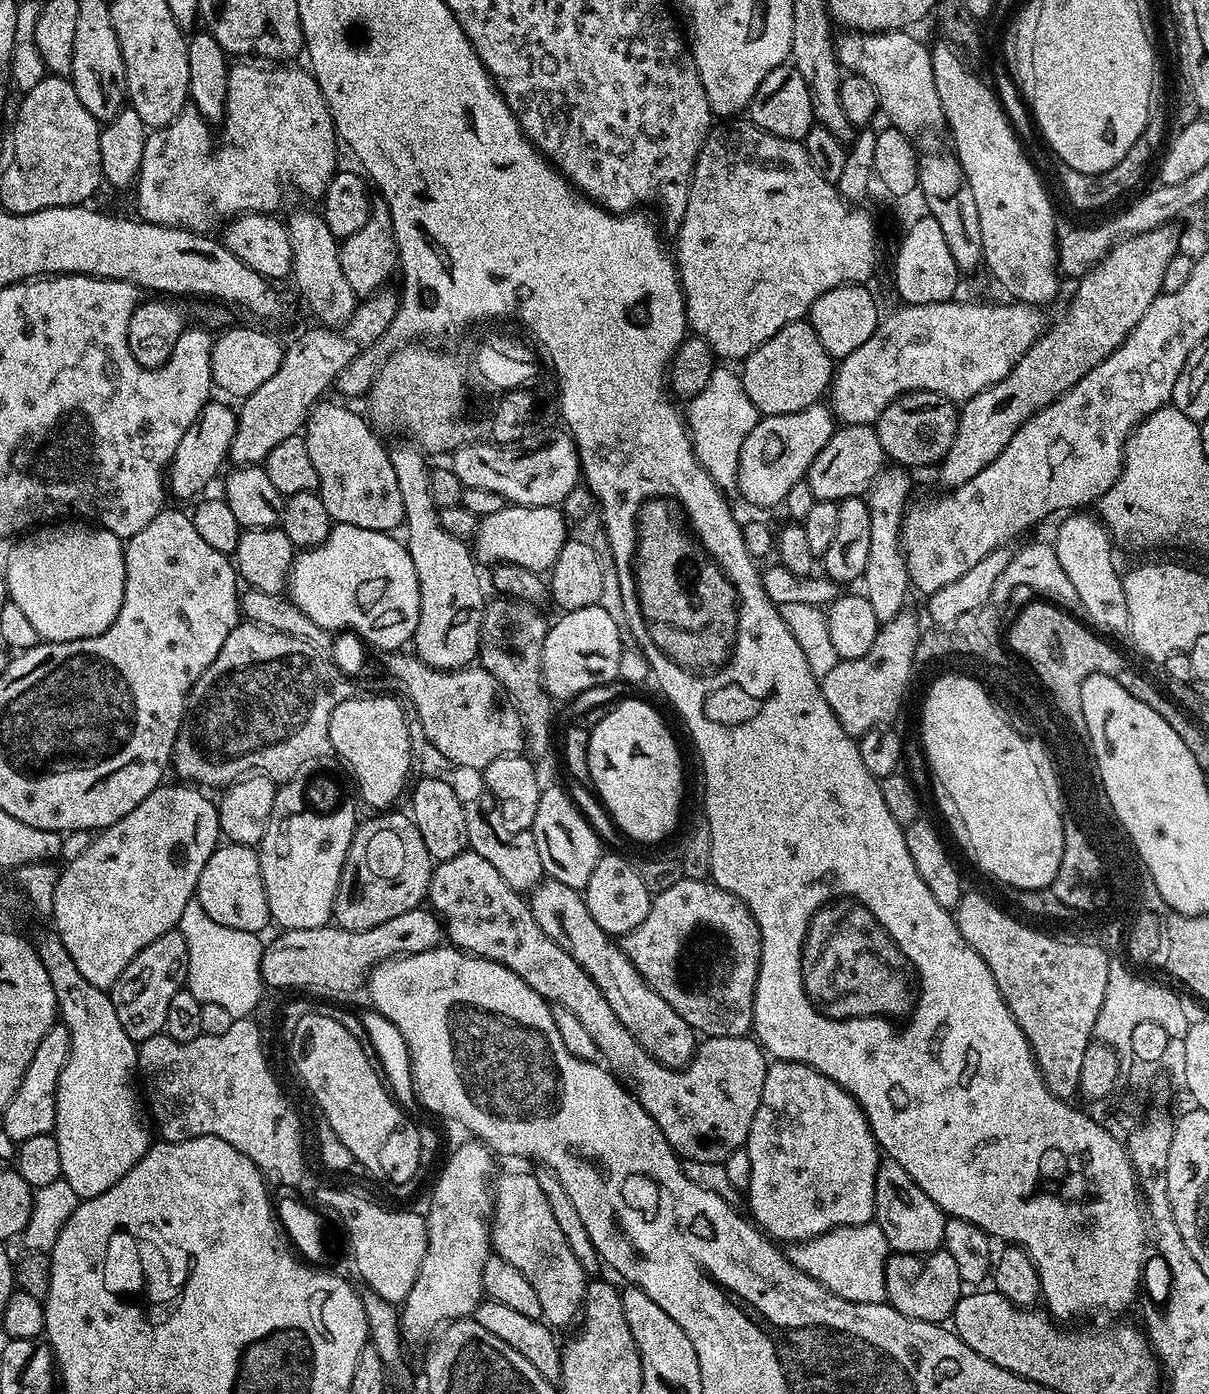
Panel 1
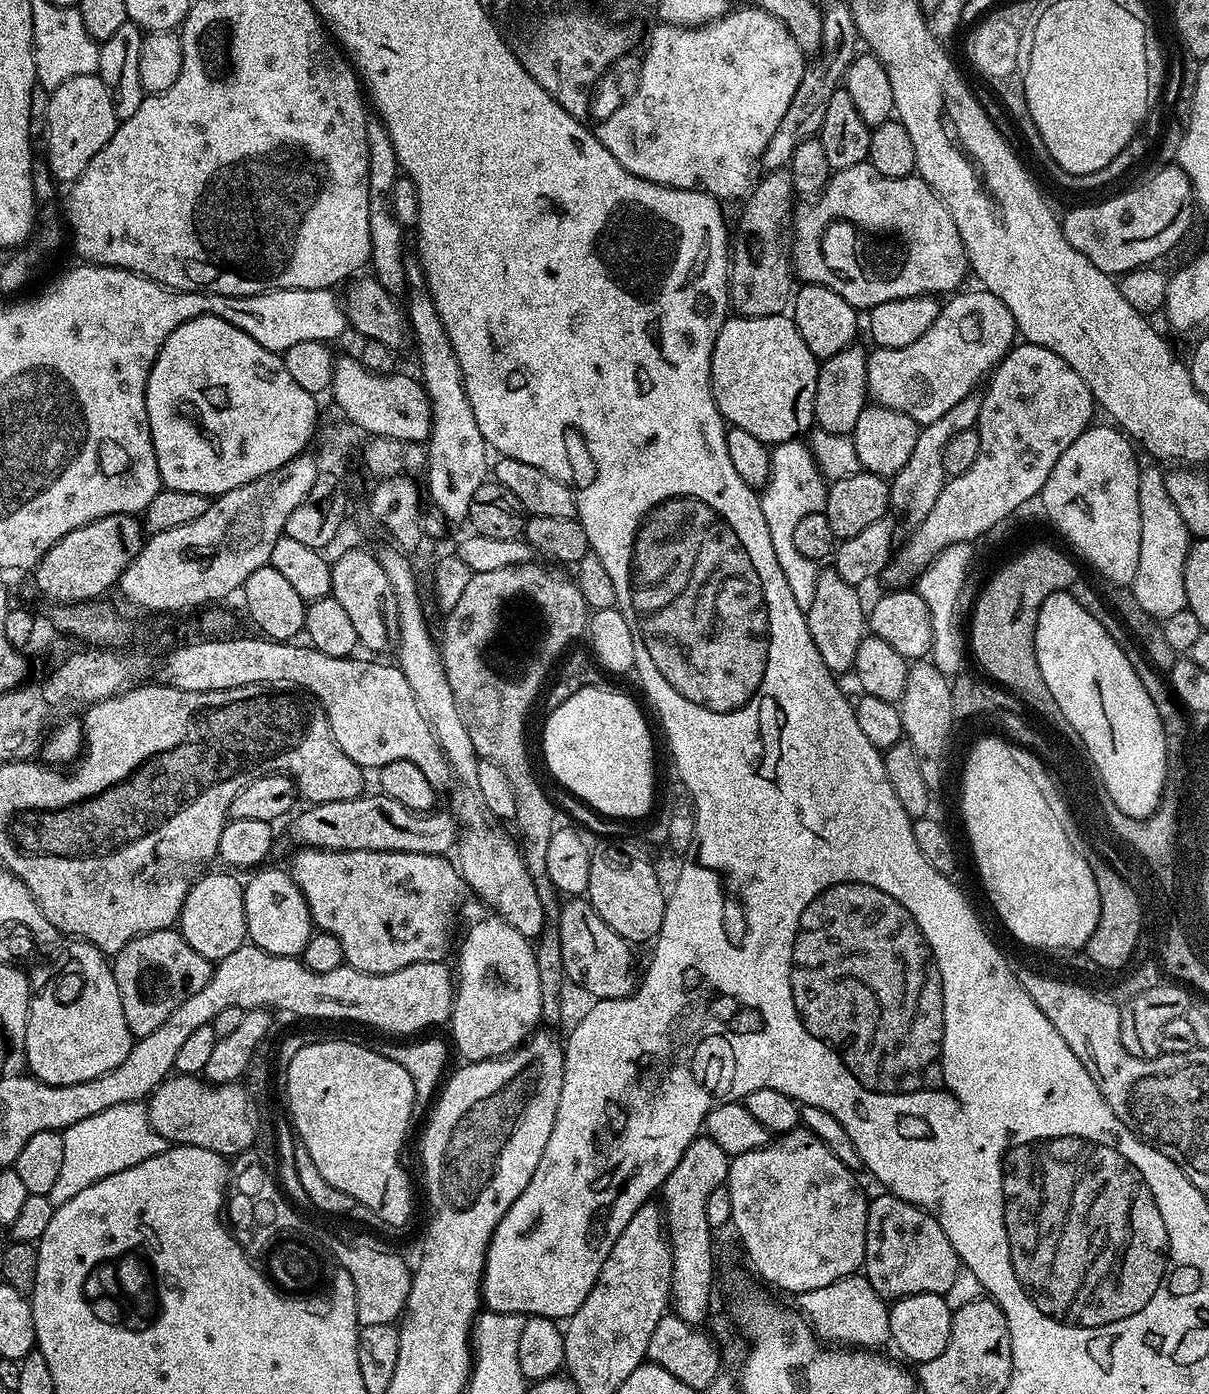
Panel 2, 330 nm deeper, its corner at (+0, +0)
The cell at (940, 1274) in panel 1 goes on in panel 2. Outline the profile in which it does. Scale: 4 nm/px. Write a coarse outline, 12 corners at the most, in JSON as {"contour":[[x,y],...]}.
{"contour":[[872,1196],[862,1275],[888,1302],[962,1267],[926,1210]]}

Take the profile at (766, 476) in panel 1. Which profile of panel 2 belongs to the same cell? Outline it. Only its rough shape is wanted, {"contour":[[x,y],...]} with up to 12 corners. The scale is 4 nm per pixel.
{"contour":[[957,291],[918,342],[868,352],[875,403],[935,422],[1012,351],[1010,310]]}

